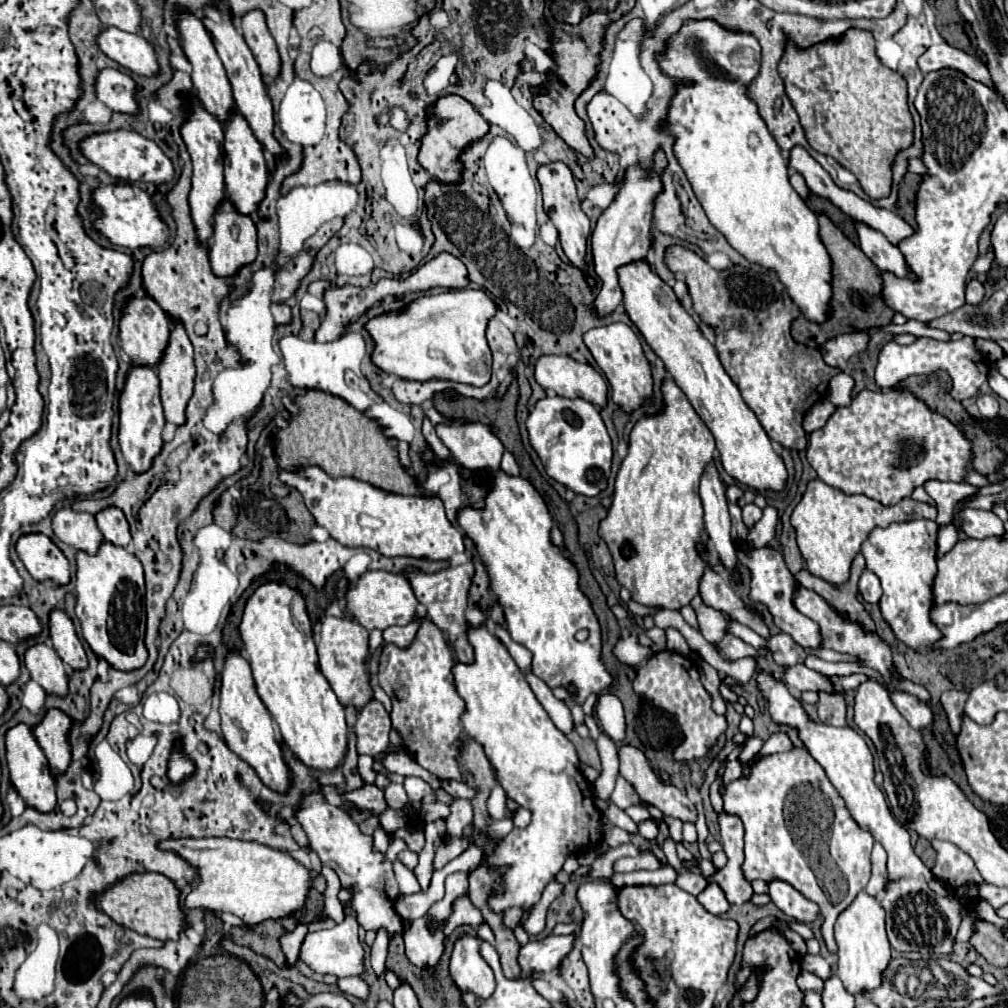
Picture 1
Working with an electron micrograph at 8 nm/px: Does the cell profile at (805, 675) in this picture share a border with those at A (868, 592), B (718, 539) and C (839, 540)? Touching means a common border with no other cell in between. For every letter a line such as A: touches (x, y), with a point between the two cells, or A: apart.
A: apart
B: apart
C: apart

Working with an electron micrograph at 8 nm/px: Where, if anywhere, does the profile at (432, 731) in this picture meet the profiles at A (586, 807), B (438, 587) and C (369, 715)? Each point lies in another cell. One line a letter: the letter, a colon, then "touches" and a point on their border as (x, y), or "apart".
A: touches (458, 696)
B: touches (437, 626)
C: touches (390, 721)

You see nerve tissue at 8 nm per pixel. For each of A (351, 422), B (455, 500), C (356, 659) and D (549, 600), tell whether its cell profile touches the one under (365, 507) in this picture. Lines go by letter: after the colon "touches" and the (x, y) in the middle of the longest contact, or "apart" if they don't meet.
A: touches (353, 478)
B: touches (444, 509)
C: apart
D: touches (460, 528)

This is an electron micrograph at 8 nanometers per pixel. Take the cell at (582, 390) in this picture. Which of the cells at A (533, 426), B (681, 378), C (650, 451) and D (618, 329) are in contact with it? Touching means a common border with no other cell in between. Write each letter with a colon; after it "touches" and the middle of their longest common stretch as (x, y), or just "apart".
A: touches (575, 398)
B: apart
C: apart
D: touches (603, 376)

